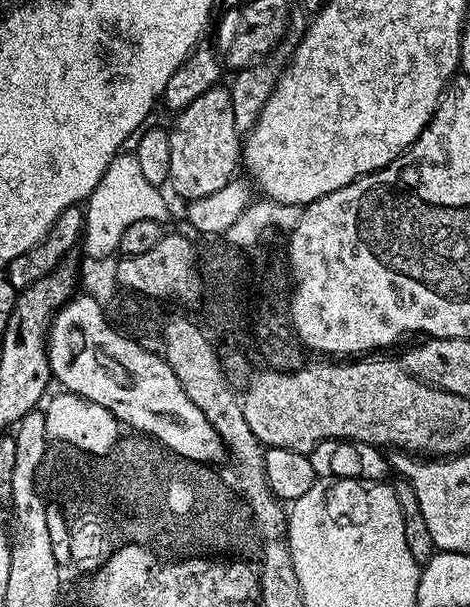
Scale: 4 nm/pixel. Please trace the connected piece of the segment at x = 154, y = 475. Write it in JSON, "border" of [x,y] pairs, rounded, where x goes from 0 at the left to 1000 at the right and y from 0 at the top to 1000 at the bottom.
{"border":[[[277,718],[285,722],[253,720],[247,733],[219,748],[177,748],[168,746],[166,755],[140,755],[132,761],[134,736],[123,731],[106,731],[98,736],[98,750],[89,759],[85,776],[87,792],[98,792],[102,806],[115,812],[113,825],[126,840],[132,842],[136,857],[145,863],[145,883],[149,885],[149,926],[166,939],[191,939],[206,942],[217,937],[219,929],[249,909],[257,900],[313,900],[334,919],[347,923],[385,923],[389,919],[445,919],[449,916],[532,916],[551,904],[553,888],[549,878],[540,875],[540,848],[502,812],[500,802],[489,801],[462,781],[453,766],[417,758],[400,758],[374,745],[366,745],[357,736],[345,735],[338,728],[309,718]]]}

